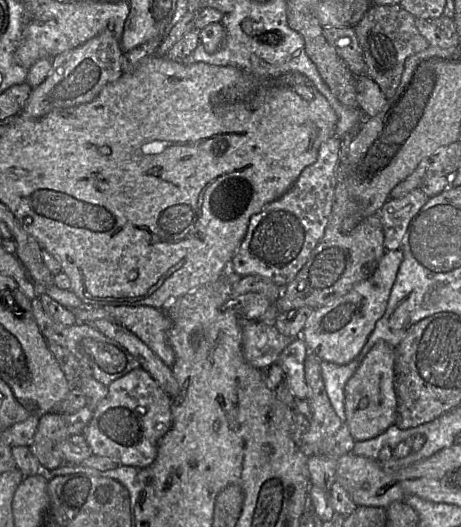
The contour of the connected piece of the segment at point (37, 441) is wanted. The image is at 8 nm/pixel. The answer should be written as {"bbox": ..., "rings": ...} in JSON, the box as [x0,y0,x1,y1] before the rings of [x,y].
{"bbox":[29,404,93,471],"rings":[[[86,404],[72,414],[55,411],[40,417],[37,432],[29,448],[37,458],[41,471],[51,471],[67,464],[58,454],[57,444],[69,437],[82,435],[92,415],[93,411]]]}

